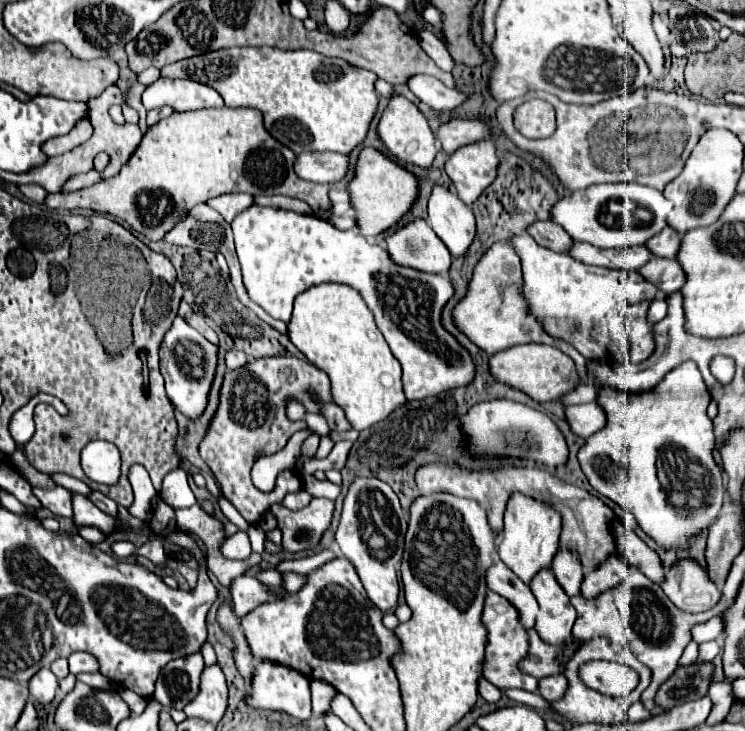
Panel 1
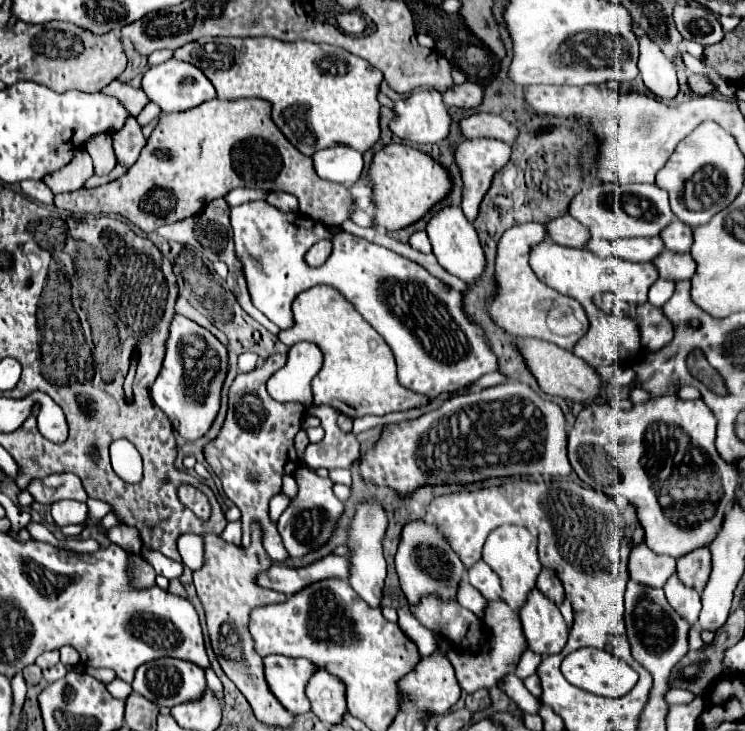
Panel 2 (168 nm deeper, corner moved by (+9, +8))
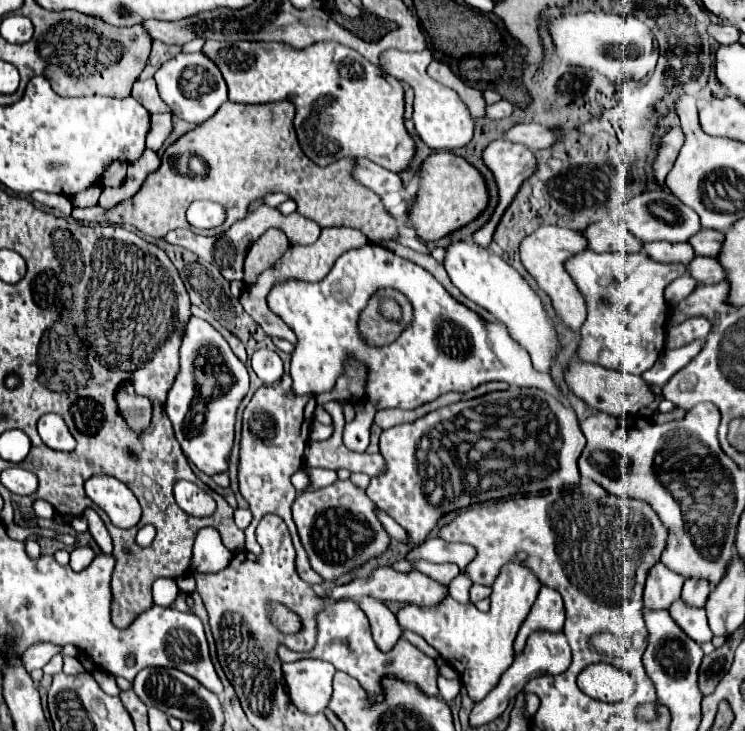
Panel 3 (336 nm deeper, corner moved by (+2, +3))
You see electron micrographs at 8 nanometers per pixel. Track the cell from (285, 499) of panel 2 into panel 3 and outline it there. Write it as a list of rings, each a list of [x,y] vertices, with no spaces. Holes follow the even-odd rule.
[[[306,466],[306,472],[308,472],[308,478],[310,478],[310,484],[306,490],[302,492],[314,492],[314,490],[320,490],[324,486],[330,486],[338,476],[336,472],[332,470],[320,470],[320,468],[312,468],[312,466]]]

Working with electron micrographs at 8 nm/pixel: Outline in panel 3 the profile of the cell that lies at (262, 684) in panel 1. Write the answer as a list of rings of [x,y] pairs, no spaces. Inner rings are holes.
[[[298,660],[282,664],[292,704],[304,714],[324,712],[332,694],[334,666],[324,660]]]

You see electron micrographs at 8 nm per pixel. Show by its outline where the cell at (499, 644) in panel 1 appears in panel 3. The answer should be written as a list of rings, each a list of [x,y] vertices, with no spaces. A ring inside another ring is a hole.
[[[460,574],[460,576],[456,576],[456,580],[452,580],[452,584],[448,586],[448,592],[460,604],[470,604],[470,586],[472,586],[472,582],[464,574]]]

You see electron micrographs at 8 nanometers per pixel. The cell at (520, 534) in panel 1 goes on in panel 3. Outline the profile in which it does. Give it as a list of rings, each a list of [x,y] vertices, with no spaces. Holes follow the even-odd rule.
[[[516,552],[514,560],[502,566],[494,580],[490,596],[492,606],[486,613],[475,611],[473,604],[460,604],[452,600],[450,594],[436,606],[408,604],[398,612],[402,628],[420,634],[450,666],[458,670],[460,680],[474,702],[484,700],[484,696],[496,688],[502,674],[514,662],[514,638],[532,610],[538,590],[542,588],[534,570],[524,566],[524,560],[524,552]]]

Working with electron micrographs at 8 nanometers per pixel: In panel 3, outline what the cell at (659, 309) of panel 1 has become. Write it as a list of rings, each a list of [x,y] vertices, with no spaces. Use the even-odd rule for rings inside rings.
[[[684,274],[684,276],[676,278],[672,284],[666,286],[664,298],[666,298],[666,302],[668,302],[670,306],[674,306],[674,304],[678,304],[680,300],[684,300],[684,298],[692,292],[694,286],[696,286],[696,280],[692,280],[688,274]]]

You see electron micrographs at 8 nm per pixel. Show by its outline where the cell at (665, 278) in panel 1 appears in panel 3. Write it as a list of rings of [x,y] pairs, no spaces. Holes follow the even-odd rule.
[[[696,256],[686,266],[686,274],[698,280],[698,284],[718,284],[724,280],[724,270],[720,268],[720,264],[716,264],[714,258],[704,258],[704,256]]]

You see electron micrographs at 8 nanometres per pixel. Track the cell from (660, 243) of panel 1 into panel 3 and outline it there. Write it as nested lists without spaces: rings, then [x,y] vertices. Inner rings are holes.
[[[702,228],[688,242],[694,248],[694,254],[698,254],[698,256],[716,256],[716,252],[720,252],[722,240],[724,240],[724,236],[720,232]]]

